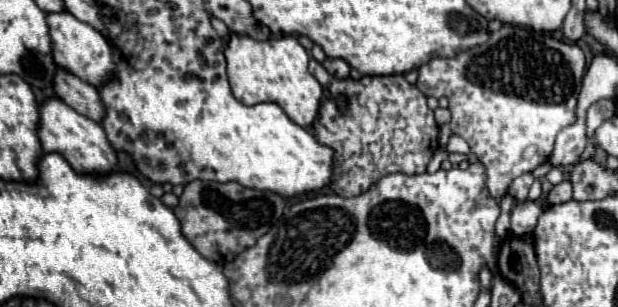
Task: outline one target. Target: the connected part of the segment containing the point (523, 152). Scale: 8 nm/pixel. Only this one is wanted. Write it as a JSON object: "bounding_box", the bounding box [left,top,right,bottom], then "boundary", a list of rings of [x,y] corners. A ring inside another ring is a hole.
{"bounding_box":[416,26,586,198],"boundary":[[[502,26],[498,32],[492,32],[488,36],[488,40],[480,46],[474,46],[474,48],[468,48],[464,52],[458,52],[456,56],[452,58],[432,58],[430,62],[426,62],[424,66],[418,68],[420,76],[418,76],[418,82],[416,86],[420,88],[420,92],[424,92],[426,96],[434,96],[434,98],[440,98],[440,96],[446,96],[450,106],[450,122],[440,126],[440,146],[446,146],[450,136],[452,134],[458,134],[462,136],[468,146],[470,146],[470,152],[478,156],[478,160],[484,164],[486,168],[486,188],[490,192],[492,198],[500,198],[506,194],[510,182],[520,176],[520,174],[526,174],[526,172],[532,172],[538,164],[544,164],[550,154],[552,154],[552,148],[554,148],[554,140],[556,140],[556,134],[560,132],[560,128],[572,124],[572,116],[574,116],[574,108],[576,108],[576,98],[578,98],[578,92],[580,92],[580,84],[582,84],[582,78],[584,78],[584,70],[586,70],[586,58],[584,58],[584,52],[576,46],[576,44],[564,44],[564,42],[558,42],[552,34],[544,34],[544,32],[538,32],[534,34],[534,30],[528,30],[528,28],[520,28],[520,26]]]}

